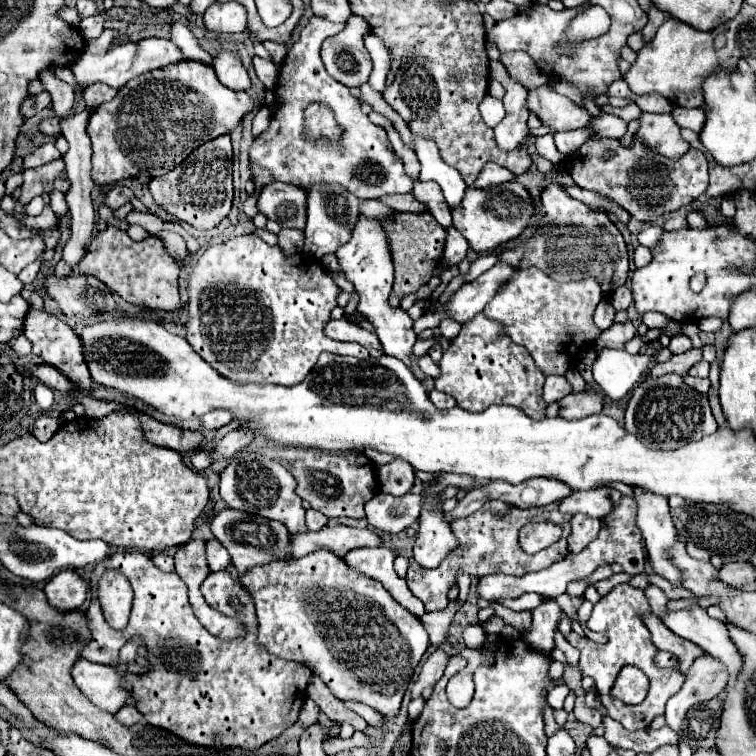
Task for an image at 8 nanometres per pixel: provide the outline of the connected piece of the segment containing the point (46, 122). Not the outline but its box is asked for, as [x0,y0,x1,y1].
[40,116,60,136]

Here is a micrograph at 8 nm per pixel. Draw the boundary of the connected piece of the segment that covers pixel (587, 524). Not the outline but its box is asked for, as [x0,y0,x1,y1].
[568,514,600,554]

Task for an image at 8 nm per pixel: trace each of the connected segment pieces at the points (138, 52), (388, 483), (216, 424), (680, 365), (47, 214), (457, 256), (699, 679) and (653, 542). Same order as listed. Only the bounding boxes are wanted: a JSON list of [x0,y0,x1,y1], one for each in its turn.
[[74,38,186,88],[376,458,416,496],[202,410,234,430],[646,348,702,378],[22,206,56,232],[442,228,468,264],[666,652,728,734],[632,488,680,584]]

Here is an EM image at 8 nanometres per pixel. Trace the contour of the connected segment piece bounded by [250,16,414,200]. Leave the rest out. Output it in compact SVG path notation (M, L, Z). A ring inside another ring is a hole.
M312 16L308 20L308 24L302 28L298 42L290 48L284 66L280 68L280 76L278 76L278 84L276 84L276 94L284 100L284 106L280 106L270 120L270 126L264 134L260 134L252 148L250 148L250 160L262 168L268 168L278 180L294 184L294 186L302 186L308 188L312 184L320 184L320 182L338 182L342 184L346 190L350 190L352 194L356 194L360 200L366 198L382 198L386 194L408 194L414 188L414 180L410 176L406 176L404 172L404 162L392 152L392 146L388 142L386 130L380 126L374 126L368 116L360 110L360 102L358 98L354 98L350 94L350 88L336 82L332 76L326 74L322 58L320 58L320 44L332 36L338 34L344 28L344 24L336 24L330 22L326 18L320 16ZM310 102L324 102L328 108L334 110L336 120L344 126L344 136L338 142L328 142L328 140L320 140L320 142L308 142L304 138L304 106L308 106Z

